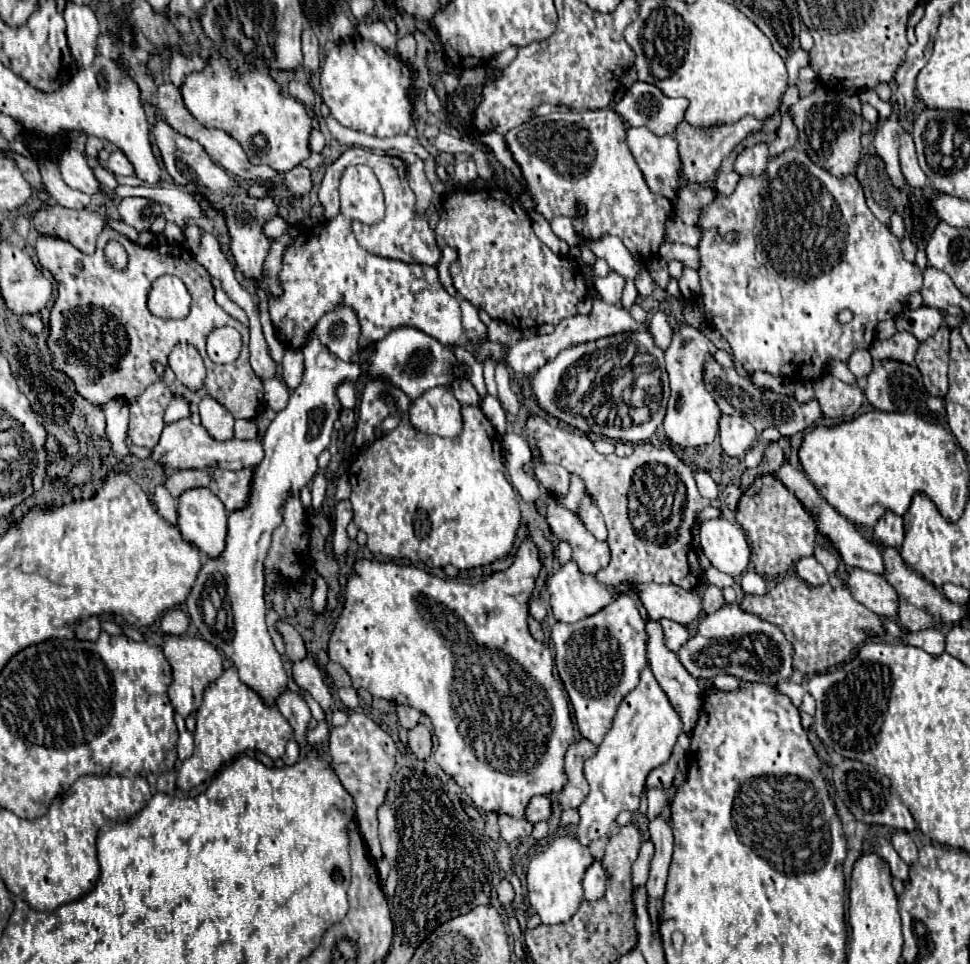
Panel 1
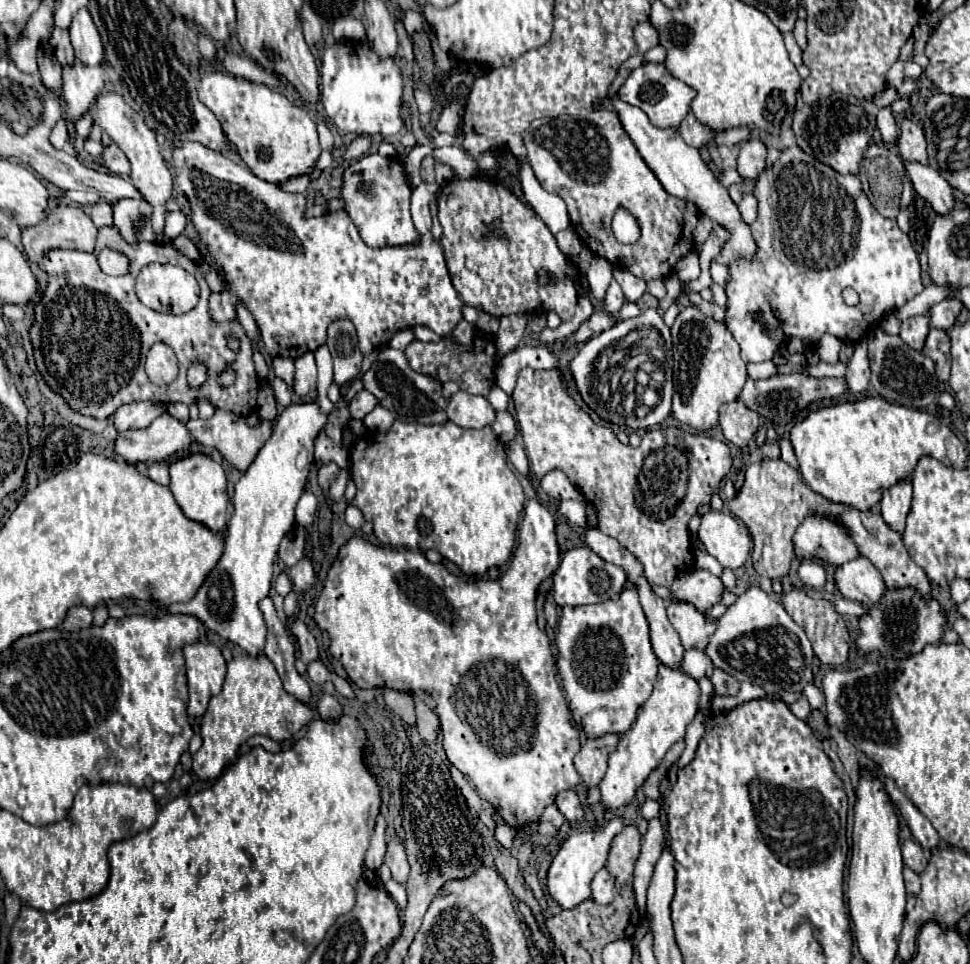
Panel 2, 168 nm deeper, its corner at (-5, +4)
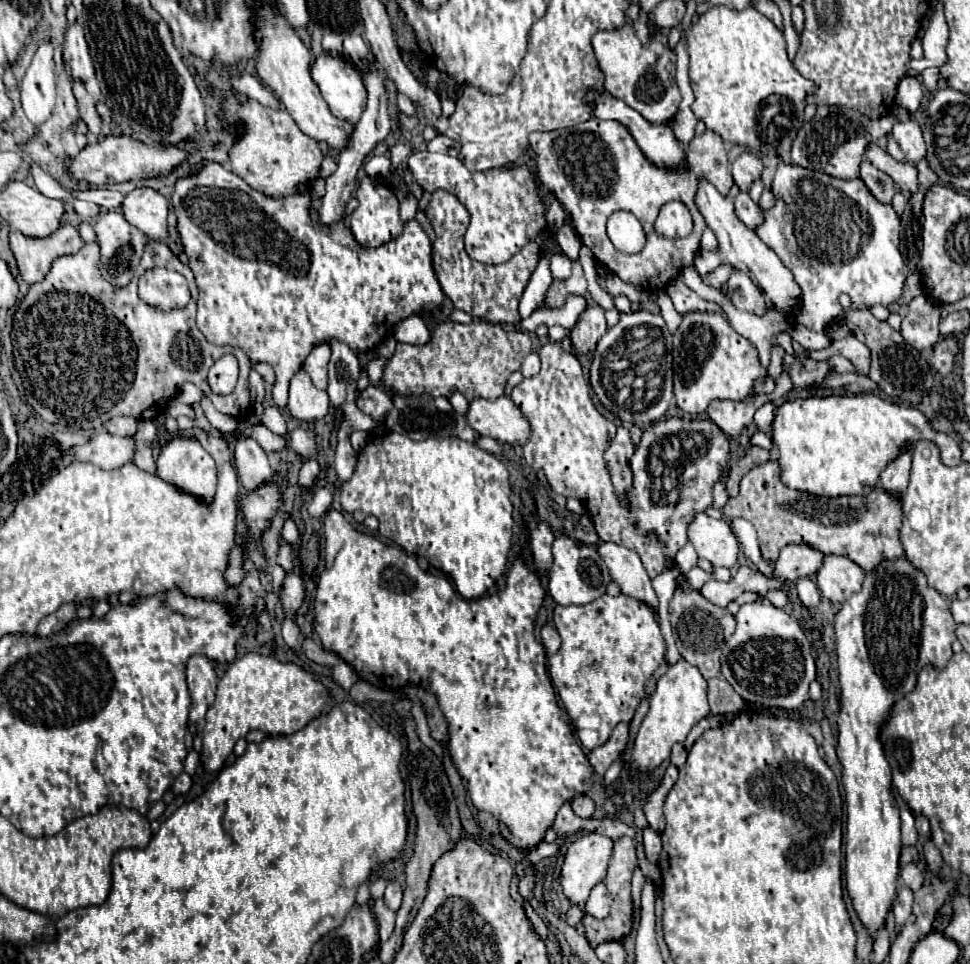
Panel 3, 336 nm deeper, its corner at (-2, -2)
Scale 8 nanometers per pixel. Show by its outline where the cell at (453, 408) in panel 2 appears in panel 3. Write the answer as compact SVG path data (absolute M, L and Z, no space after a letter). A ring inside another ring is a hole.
M502 395L494 401L470 401L466 423L480 435L492 437L498 443L522 447L530 439L530 423L522 417L514 401L510 401L510 395Z

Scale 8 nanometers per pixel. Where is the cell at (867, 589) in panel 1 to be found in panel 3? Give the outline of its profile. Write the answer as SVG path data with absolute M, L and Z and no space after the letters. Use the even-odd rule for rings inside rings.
M824 555L822 567L816 573L816 585L822 597L832 603L842 603L846 597L856 593L862 587L864 571L854 565L848 557Z

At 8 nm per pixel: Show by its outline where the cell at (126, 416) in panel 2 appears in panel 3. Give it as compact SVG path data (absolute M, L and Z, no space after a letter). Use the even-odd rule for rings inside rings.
M112 417L104 423L106 431L118 437L130 437L136 433L136 419L134 417Z

